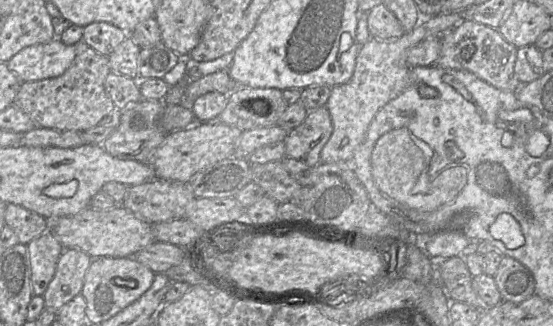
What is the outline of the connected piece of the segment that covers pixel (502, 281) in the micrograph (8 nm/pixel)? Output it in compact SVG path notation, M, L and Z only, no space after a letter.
M503 256L493 277L503 301L520 303L535 294L533 275L514 258Z

